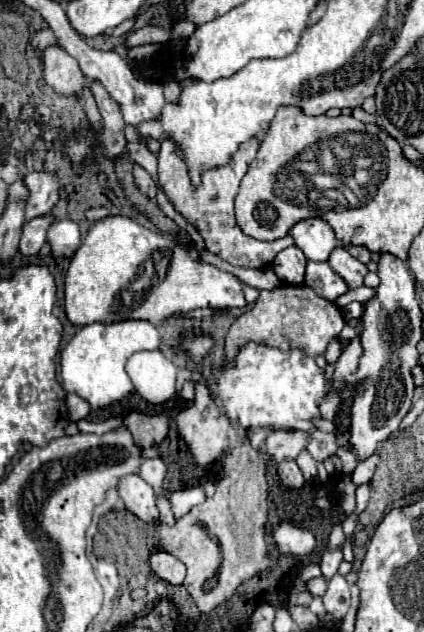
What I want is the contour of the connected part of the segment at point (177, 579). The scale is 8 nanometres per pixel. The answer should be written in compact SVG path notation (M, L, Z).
M164 551L152 553L150 565L152 565L152 571L154 571L160 579L166 579L168 583L176 583L176 585L182 583L182 577L184 577L184 573L186 573L184 563L178 561L174 555L164 553Z

